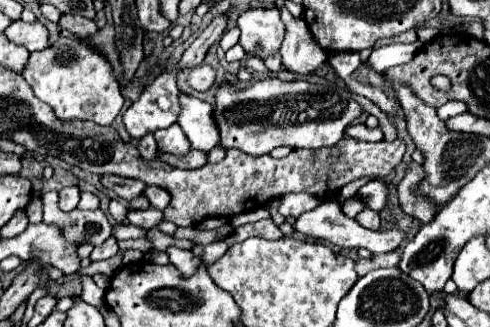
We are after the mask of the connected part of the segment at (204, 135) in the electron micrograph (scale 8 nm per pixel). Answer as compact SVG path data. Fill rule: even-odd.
M179 93L179 119L177 123L185 131L191 147L201 151L211 151L219 145L219 131L213 121L213 105L201 101L189 93Z

